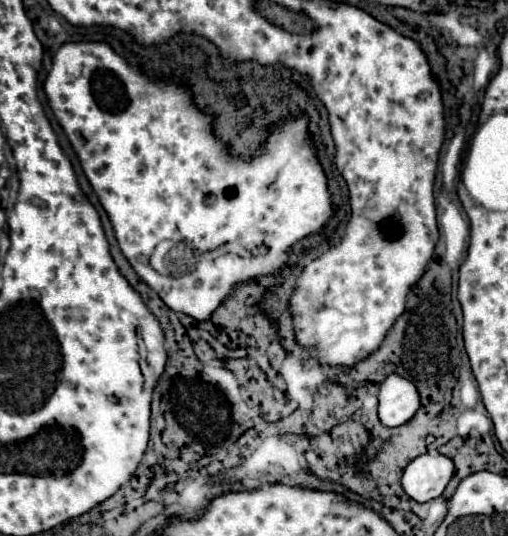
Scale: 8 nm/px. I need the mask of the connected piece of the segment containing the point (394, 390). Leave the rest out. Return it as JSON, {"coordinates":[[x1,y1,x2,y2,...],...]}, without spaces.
{"coordinates":[[391,373,379,389,379,419,387,427,399,427,407,423,419,409,419,393,411,381]]}

